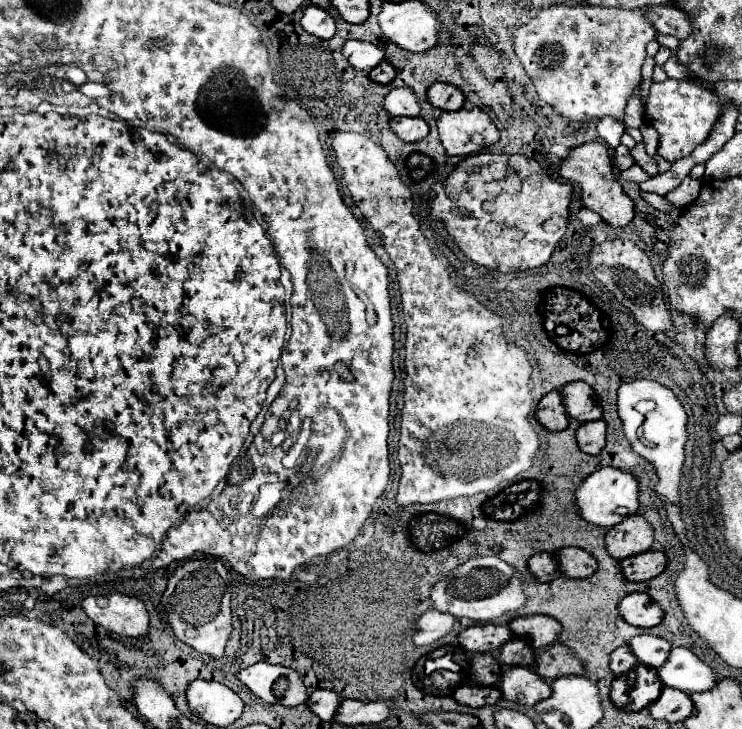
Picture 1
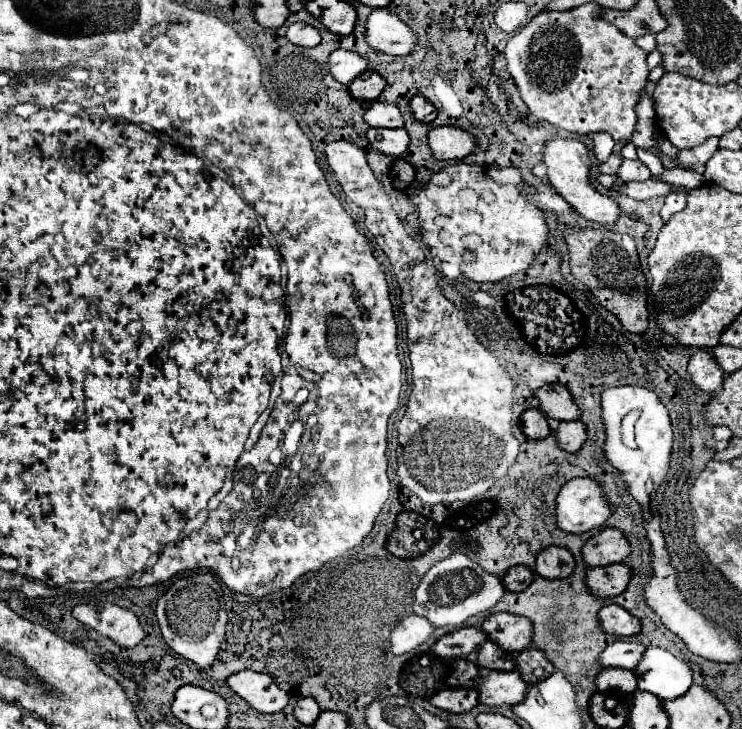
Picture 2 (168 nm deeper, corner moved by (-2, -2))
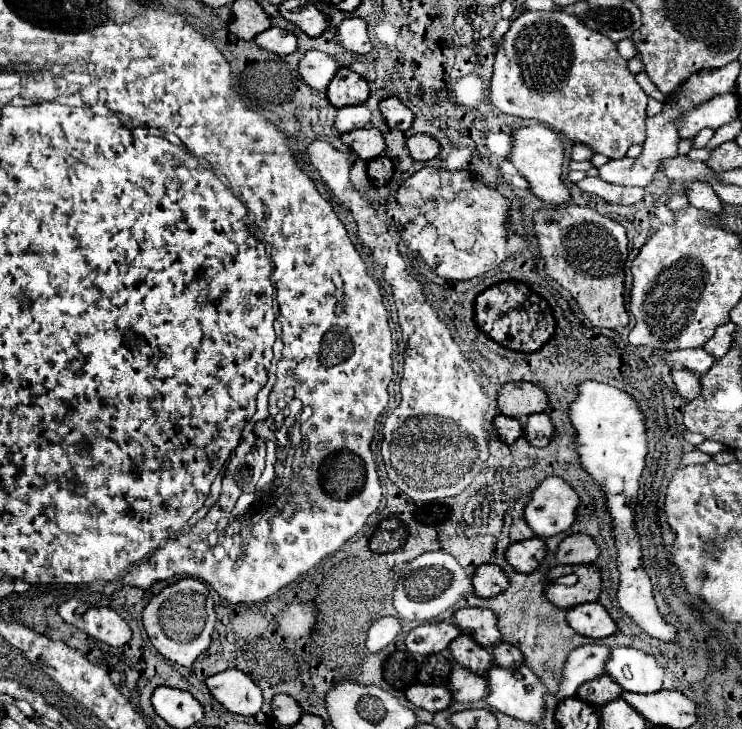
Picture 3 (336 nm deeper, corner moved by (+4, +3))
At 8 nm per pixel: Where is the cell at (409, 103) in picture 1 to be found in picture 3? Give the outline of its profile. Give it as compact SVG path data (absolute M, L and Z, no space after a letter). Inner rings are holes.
M366 105L338 109L336 119L334 119L334 125L340 133L352 131L352 129L362 129L362 127L366 127L366 123L370 123L370 111Z

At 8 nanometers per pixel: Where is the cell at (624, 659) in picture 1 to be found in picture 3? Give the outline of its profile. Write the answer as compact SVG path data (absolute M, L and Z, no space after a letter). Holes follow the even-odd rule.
M602 675L602 677L596 677L596 679L580 685L576 697L592 703L596 707L602 707L602 705L608 705L610 701L618 699L620 693L622 693L620 685L616 685L608 675Z

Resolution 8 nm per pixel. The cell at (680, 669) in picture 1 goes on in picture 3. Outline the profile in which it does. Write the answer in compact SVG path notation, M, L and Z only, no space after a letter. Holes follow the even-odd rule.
M618 647L612 649L604 673L610 675L624 691L656 693L664 683L664 669L656 659L640 649Z

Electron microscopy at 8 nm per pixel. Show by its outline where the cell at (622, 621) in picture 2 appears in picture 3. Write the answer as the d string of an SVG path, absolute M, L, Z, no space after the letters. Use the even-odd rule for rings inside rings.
M582 603L568 609L566 621L576 633L584 637L602 639L616 631L616 623L610 619L608 611L600 607L600 603Z

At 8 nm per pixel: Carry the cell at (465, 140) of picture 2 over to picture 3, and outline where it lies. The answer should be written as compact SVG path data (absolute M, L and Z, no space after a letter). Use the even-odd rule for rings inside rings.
M412 135L406 139L406 149L414 161L430 161L440 153L440 145L430 135Z

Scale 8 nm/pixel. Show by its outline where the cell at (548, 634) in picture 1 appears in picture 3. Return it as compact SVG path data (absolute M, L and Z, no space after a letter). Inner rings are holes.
M466 607L458 609L452 617L452 623L464 633L470 635L478 645L488 647L500 641L500 631L496 627L496 615L488 609Z

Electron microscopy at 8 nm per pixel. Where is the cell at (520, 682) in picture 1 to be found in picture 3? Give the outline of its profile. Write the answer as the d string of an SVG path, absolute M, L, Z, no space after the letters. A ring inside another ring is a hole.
M452 665L452 673L448 677L448 687L450 687L452 699L460 701L460 703L484 699L488 695L488 685L484 681L486 681L484 677L470 673L464 667Z

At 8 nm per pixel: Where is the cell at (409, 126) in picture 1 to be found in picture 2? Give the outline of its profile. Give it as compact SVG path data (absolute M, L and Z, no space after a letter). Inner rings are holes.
M370 128L366 134L372 148L388 154L388 156L402 156L410 146L410 136L406 128Z

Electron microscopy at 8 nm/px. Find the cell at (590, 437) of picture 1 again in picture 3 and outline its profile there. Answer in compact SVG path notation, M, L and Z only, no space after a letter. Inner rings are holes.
M546 413L528 415L522 429L524 429L526 441L532 443L534 447L548 445L550 437L552 437L552 421L550 421L550 417Z

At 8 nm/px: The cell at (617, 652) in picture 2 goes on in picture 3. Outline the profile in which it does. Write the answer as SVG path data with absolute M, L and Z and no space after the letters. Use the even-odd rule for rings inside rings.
M584 645L574 649L564 663L564 673L560 689L556 691L556 699L564 701L568 697L574 697L576 689L582 683L604 675L604 661L608 659L608 653L610 649L604 645Z

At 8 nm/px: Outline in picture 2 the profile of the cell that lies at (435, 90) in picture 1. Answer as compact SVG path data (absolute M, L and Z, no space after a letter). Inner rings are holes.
M414 96L410 100L410 106L414 110L414 118L420 120L420 122L432 122L436 118L436 108L432 106L430 100L426 100L424 96Z

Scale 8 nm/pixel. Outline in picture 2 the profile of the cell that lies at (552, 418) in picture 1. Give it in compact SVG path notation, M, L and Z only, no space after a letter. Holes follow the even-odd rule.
M530 408L522 414L522 432L528 436L528 438L546 438L552 430L550 430L550 424L548 424L548 416L542 414L540 408Z

